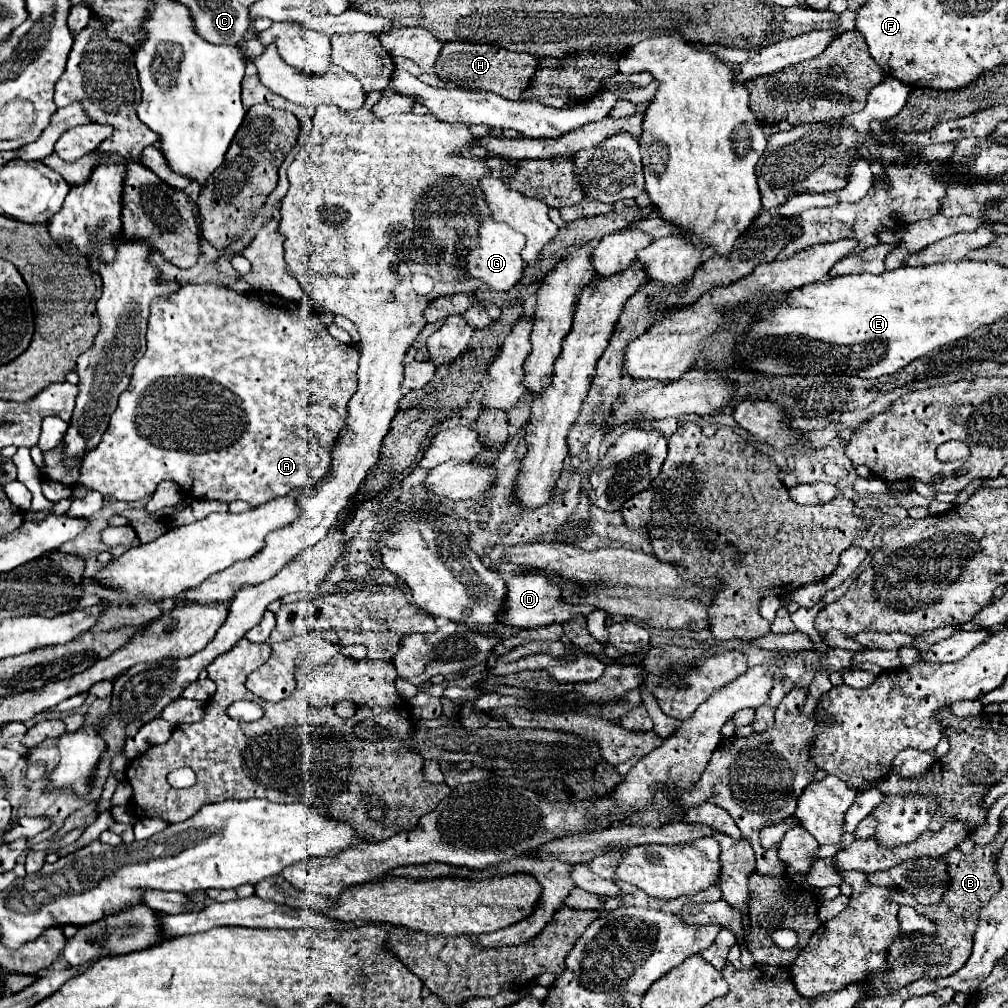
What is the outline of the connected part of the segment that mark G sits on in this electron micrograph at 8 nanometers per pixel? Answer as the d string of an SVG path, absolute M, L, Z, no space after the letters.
M486 221L478 229L480 239L474 251L470 251L466 259L468 275L484 281L490 289L512 289L524 277L524 261L520 251L524 247L524 235L508 229L508 225L500 225L496 221Z

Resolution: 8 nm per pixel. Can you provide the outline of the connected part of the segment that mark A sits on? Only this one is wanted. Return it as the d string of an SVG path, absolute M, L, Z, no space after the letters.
M184 285L180 293L172 297L162 297L152 301L152 313L146 333L146 353L134 365L128 389L120 395L118 409L110 417L110 425L96 449L92 449L80 467L78 483L100 491L112 501L138 501L156 491L160 481L176 481L186 497L206 499L206 501L246 501L250 505L262 505L272 497L282 497L296 487L314 487L322 477L330 473L332 449L340 433L346 427L348 401L356 393L356 369L360 353L352 345L344 345L334 339L326 325L318 319L318 313L308 311L296 301L280 301L282 297L250 291L250 293L230 293L222 285Z

